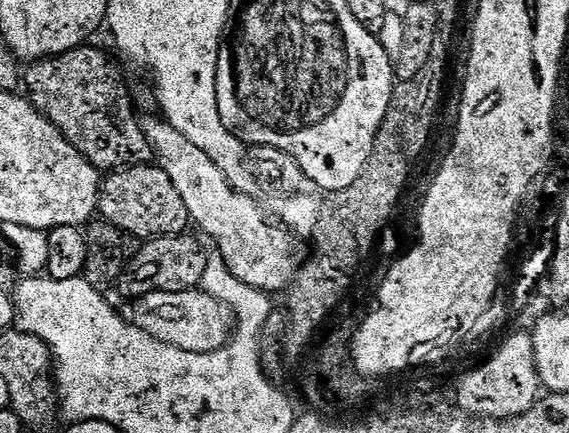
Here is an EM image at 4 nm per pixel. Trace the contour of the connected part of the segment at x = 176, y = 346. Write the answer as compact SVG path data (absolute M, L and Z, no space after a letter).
M208 290L152 291L138 295L123 307L125 320L133 324L142 336L164 343L174 351L190 351L196 355L209 355L229 341L231 312L224 303L211 297Z

